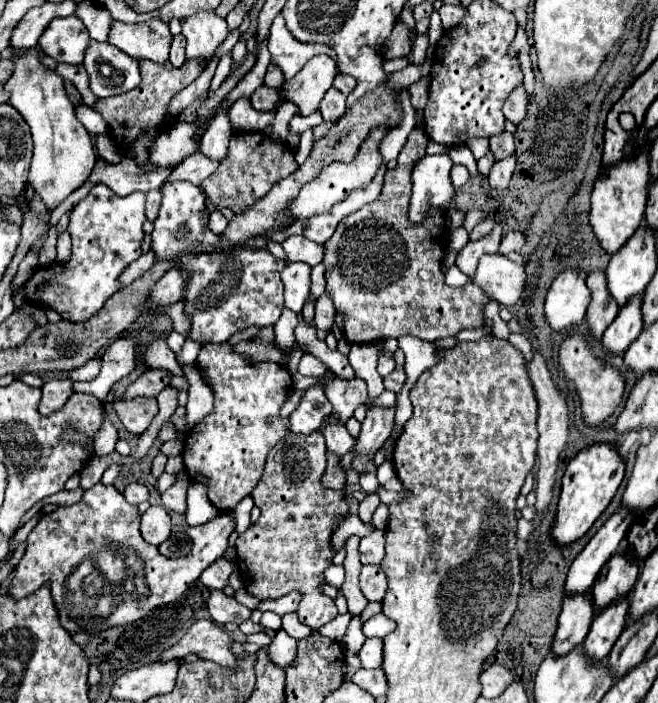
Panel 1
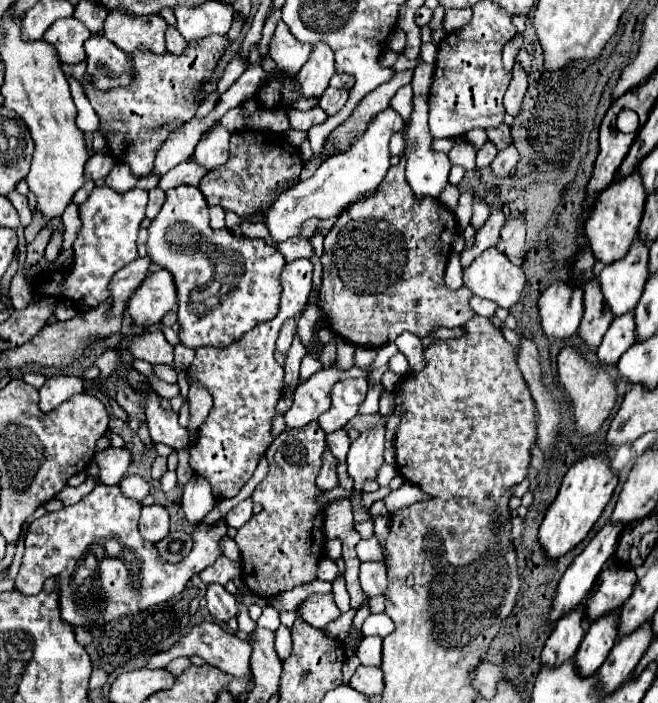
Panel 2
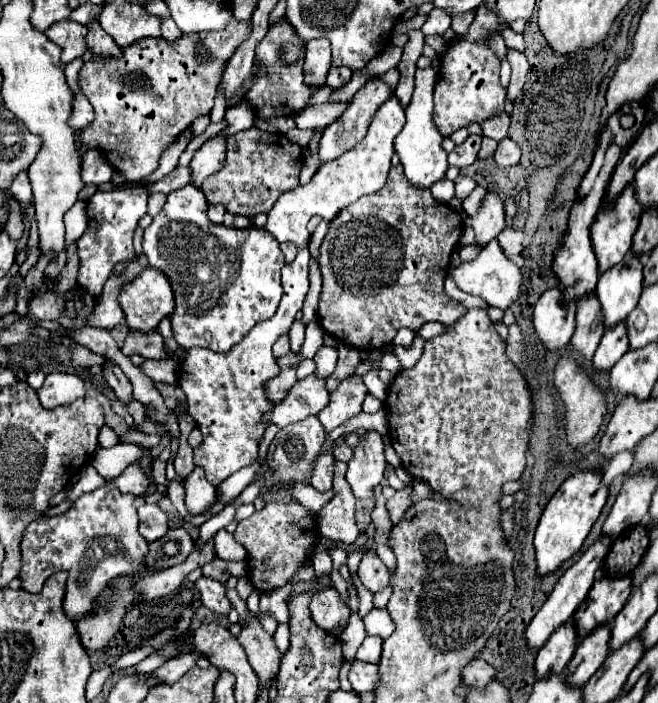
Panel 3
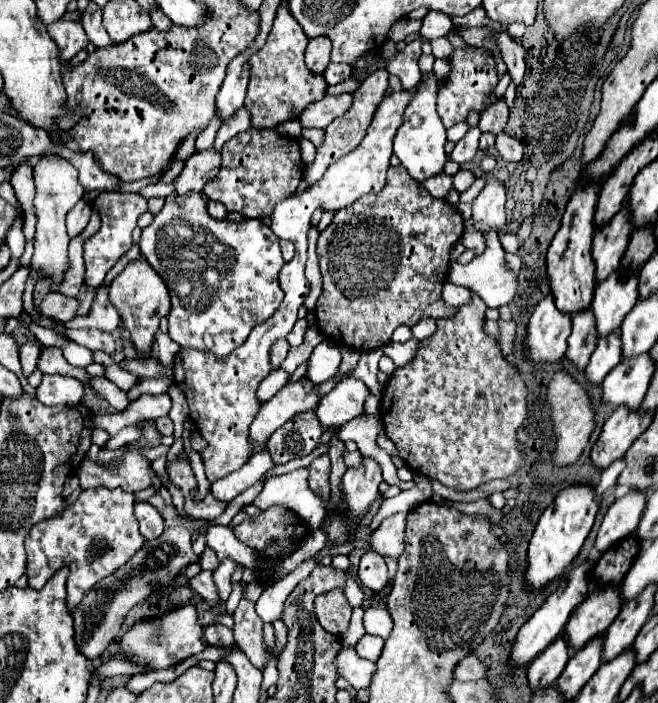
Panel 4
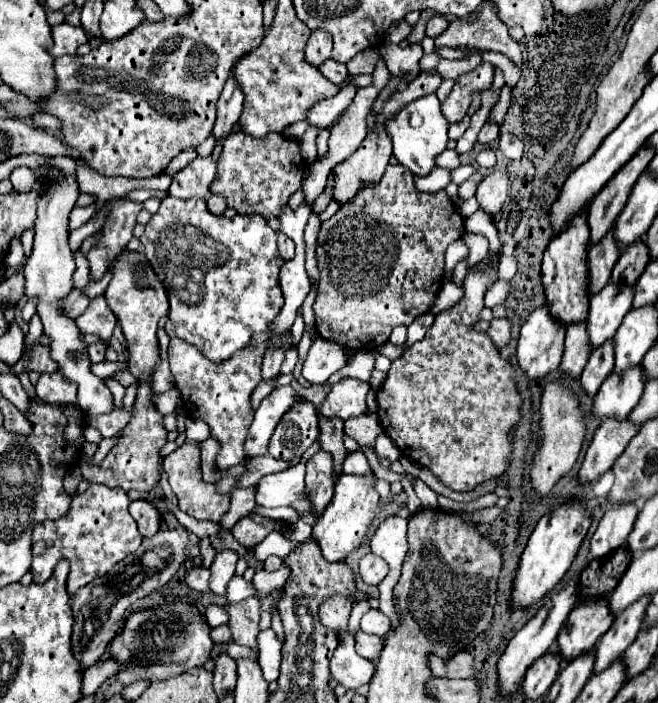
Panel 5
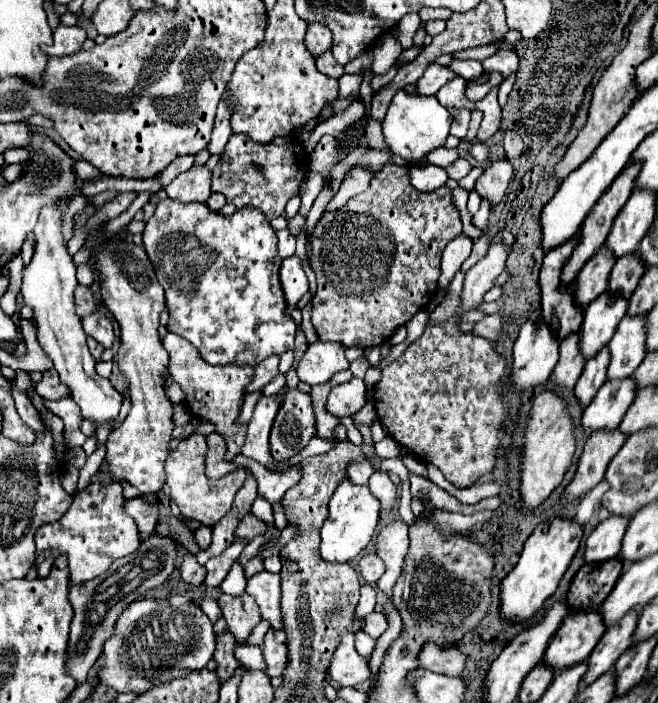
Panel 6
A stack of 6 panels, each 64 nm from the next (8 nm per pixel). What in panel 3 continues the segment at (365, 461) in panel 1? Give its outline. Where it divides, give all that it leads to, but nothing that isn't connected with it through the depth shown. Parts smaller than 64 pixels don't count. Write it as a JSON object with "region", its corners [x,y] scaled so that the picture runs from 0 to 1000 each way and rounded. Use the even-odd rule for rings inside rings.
{"region":[[[556,615],[538,637],[538,649],[529,657],[526,671],[526,683],[532,686],[541,708],[565,708],[565,694],[578,688],[584,663],[581,617]]]}

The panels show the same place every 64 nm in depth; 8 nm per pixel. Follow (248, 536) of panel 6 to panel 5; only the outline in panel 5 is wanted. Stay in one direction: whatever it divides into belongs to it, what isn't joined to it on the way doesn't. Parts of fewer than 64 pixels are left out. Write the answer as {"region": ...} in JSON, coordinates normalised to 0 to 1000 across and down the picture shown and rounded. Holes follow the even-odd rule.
{"region":[[[368,737],[368,740],[353,751],[353,760],[356,760],[356,765],[359,765],[368,777],[389,777],[389,774],[395,774],[413,754],[422,754],[426,760],[435,760],[438,745],[429,740],[412,740],[409,745],[400,747],[383,743],[380,737]]]}

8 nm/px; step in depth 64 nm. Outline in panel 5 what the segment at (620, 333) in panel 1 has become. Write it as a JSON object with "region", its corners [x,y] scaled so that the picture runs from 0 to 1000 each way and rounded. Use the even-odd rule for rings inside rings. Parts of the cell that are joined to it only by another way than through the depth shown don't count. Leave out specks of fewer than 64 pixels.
{"region":[[[933,484],[918,486],[903,495],[897,512],[884,529],[884,549],[894,563],[903,563],[918,543],[918,538],[933,526]]]}

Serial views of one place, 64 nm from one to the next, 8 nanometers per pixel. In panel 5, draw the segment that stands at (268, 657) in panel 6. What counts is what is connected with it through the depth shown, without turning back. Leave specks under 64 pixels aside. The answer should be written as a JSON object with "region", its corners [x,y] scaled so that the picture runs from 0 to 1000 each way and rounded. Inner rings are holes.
{"region":[[[404,893],[404,896],[395,899],[395,905],[392,905],[392,919],[395,919],[392,945],[395,945],[398,956],[401,956],[401,967],[404,967],[404,970],[422,967],[429,916],[426,916],[426,910],[419,908],[419,902],[413,899],[413,893]]]}

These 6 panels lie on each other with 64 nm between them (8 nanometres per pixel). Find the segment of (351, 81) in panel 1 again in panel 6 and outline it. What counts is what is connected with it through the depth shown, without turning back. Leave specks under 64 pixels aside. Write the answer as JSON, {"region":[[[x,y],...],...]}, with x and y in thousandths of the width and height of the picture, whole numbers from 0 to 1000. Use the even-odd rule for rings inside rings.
{"region":[[[505,71],[495,73],[492,80],[483,80],[483,83],[480,83],[480,94],[483,94],[483,100],[486,100],[489,105],[495,105],[495,108],[502,108],[502,111],[511,111],[511,114],[523,105],[523,94],[511,91],[511,85],[508,85],[508,80],[505,80]]]}

